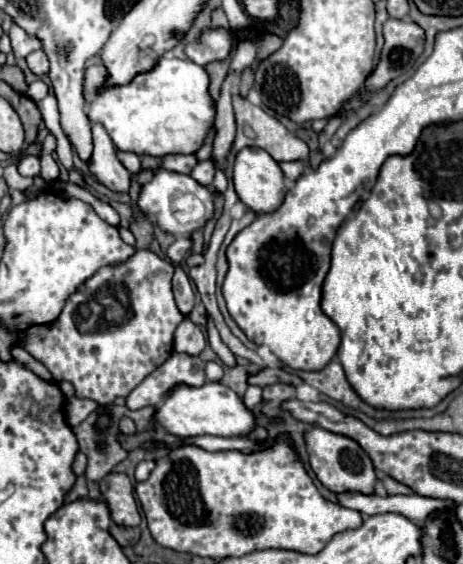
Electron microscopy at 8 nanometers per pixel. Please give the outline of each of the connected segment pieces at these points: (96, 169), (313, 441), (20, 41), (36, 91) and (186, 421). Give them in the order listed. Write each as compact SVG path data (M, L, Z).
M95 123L93 125L93 163L89 165L91 173L99 179L99 183L103 183L107 189L111 191L119 191L119 193L129 193L133 175L129 173L129 169L119 161L117 157L117 149L111 141L111 137L107 135L105 127Z
M313 427L305 435L305 443L307 443L311 471L315 473L317 481L321 481L321 485L327 487L331 493L363 493L363 495L375 493L375 483L377 483L375 467L357 441Z
M13 25L11 31L9 31L9 39L11 39L11 47L13 47L13 55L17 59L23 59L27 57L31 51L37 51L41 47L39 39L33 39L29 37L21 27Z
M37 79L35 83L31 83L31 85L29 85L29 89L27 89L27 93L25 93L25 95L37 103L37 101L41 101L41 99L47 95L47 91L49 91L47 83L45 83L45 81L41 81L41 79Z
M205 383L201 387L175 385L173 389L169 389L165 401L155 409L153 423L159 423L167 433L183 437L195 437L195 435L239 437L247 435L255 425L253 413L229 387L221 383Z

